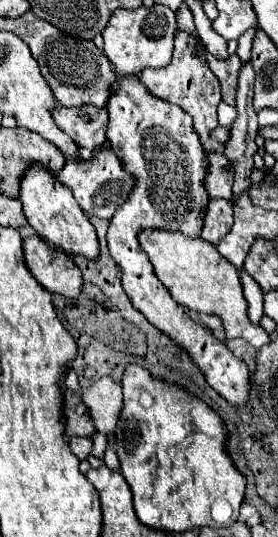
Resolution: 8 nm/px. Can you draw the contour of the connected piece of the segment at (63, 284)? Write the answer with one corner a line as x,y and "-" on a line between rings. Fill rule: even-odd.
31,235
23,239
23,255
31,275
47,291
59,293
69,299
81,293
83,279
79,267
73,263
73,259
67,253
47,245
37,235

